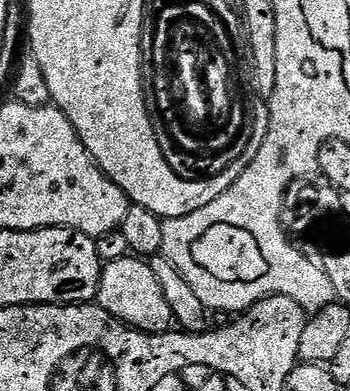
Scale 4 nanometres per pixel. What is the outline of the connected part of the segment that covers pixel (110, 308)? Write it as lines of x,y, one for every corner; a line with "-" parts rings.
141,257
104,264
96,302
119,322
125,323
135,331
161,335
174,326
171,305
167,305
167,297
163,297
163,288
159,286
159,281
155,281
155,273
149,268
148,262

